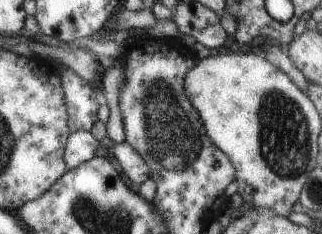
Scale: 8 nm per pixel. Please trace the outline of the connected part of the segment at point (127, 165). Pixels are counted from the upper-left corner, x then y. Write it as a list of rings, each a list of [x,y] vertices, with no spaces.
[[[125,140],[115,144],[112,147],[111,153],[121,166],[121,173],[125,174],[130,184],[139,186],[140,183],[151,177],[151,170],[145,163],[144,158]]]

